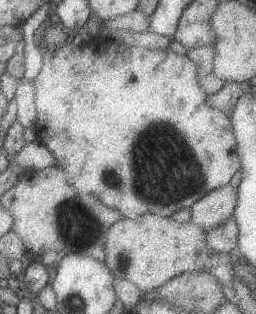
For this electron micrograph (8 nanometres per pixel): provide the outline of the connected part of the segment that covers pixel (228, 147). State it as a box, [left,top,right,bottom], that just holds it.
[33,38,240,221]

